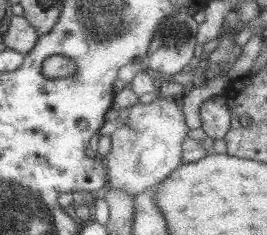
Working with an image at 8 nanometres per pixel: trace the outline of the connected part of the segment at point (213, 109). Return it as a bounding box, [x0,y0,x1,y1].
[199,94,231,140]

